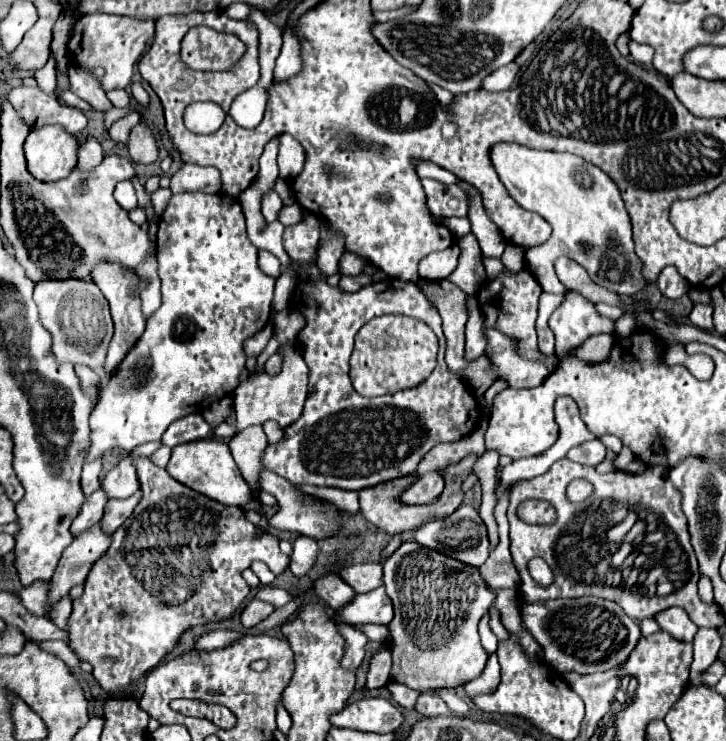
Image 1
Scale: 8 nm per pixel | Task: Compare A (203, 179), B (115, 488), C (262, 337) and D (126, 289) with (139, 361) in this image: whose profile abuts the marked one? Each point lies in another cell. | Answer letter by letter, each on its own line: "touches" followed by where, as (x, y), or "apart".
A: touches (197, 191)
B: touches (143, 443)
C: touches (251, 336)
D: touches (130, 349)

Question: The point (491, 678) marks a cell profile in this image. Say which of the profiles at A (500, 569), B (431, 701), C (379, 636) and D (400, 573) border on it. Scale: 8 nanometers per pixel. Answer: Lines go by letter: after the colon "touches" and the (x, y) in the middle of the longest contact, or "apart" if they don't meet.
A: apart
B: apart
C: apart
D: touches (478, 676)

